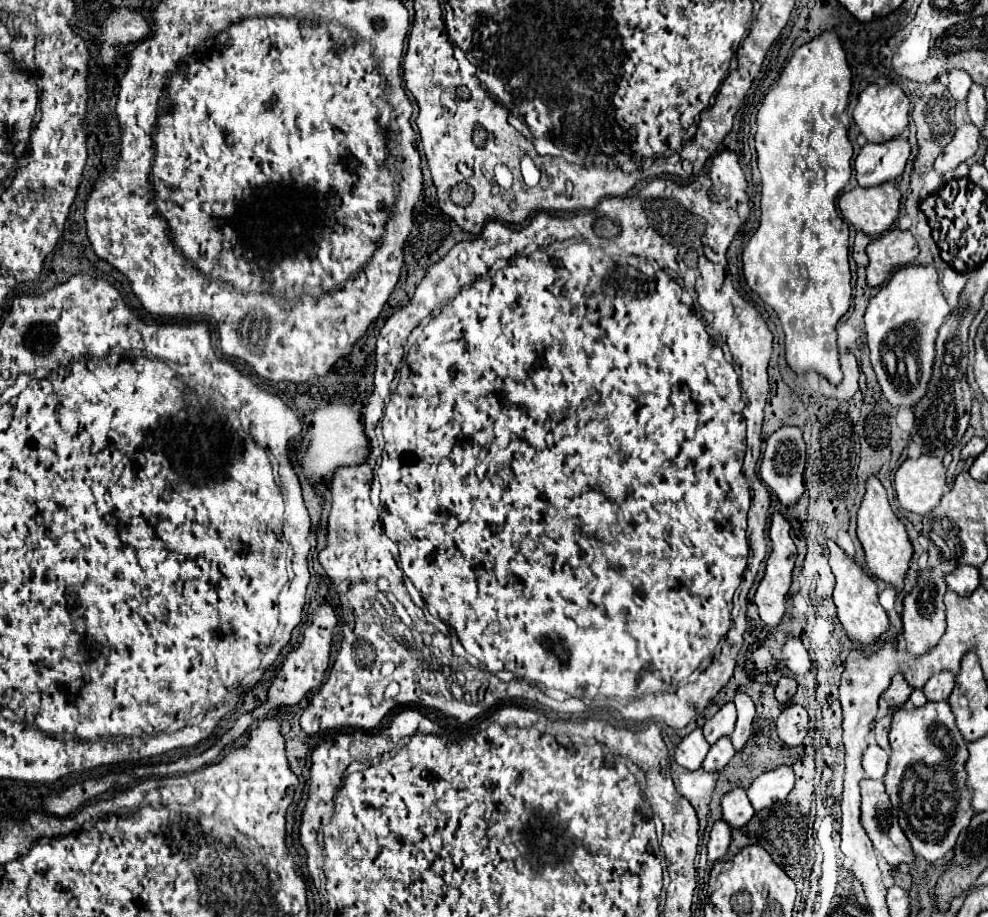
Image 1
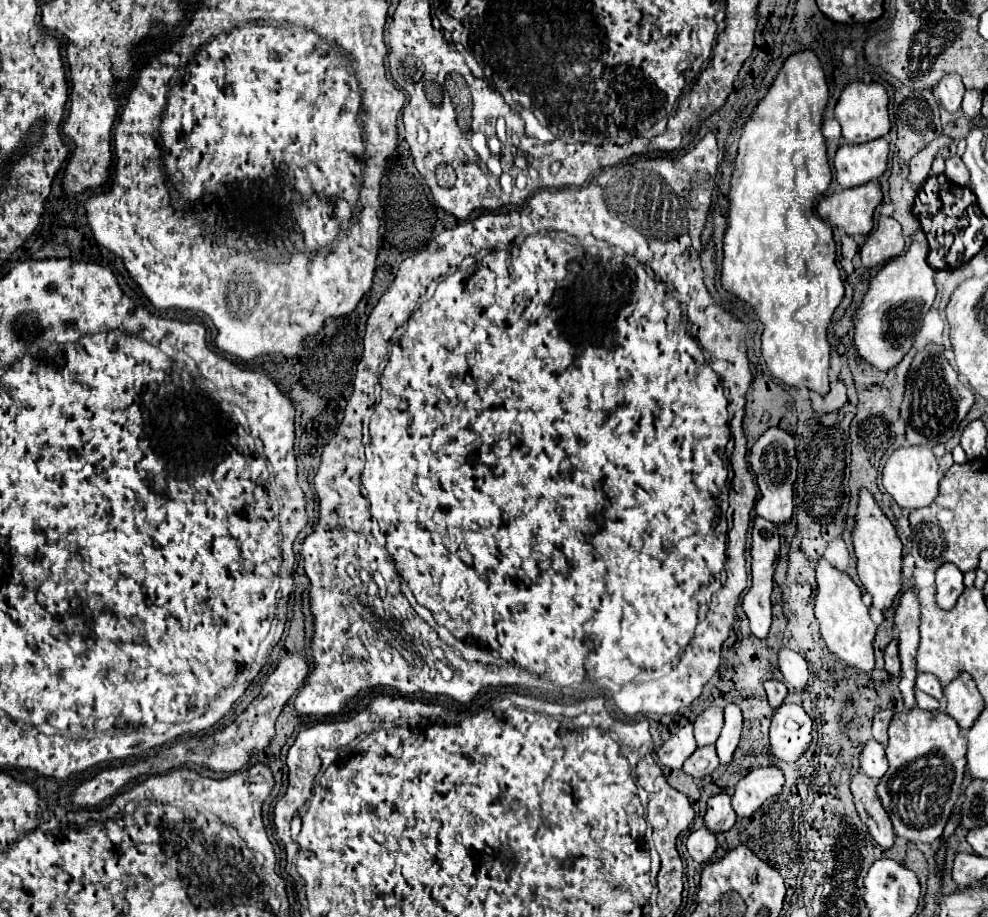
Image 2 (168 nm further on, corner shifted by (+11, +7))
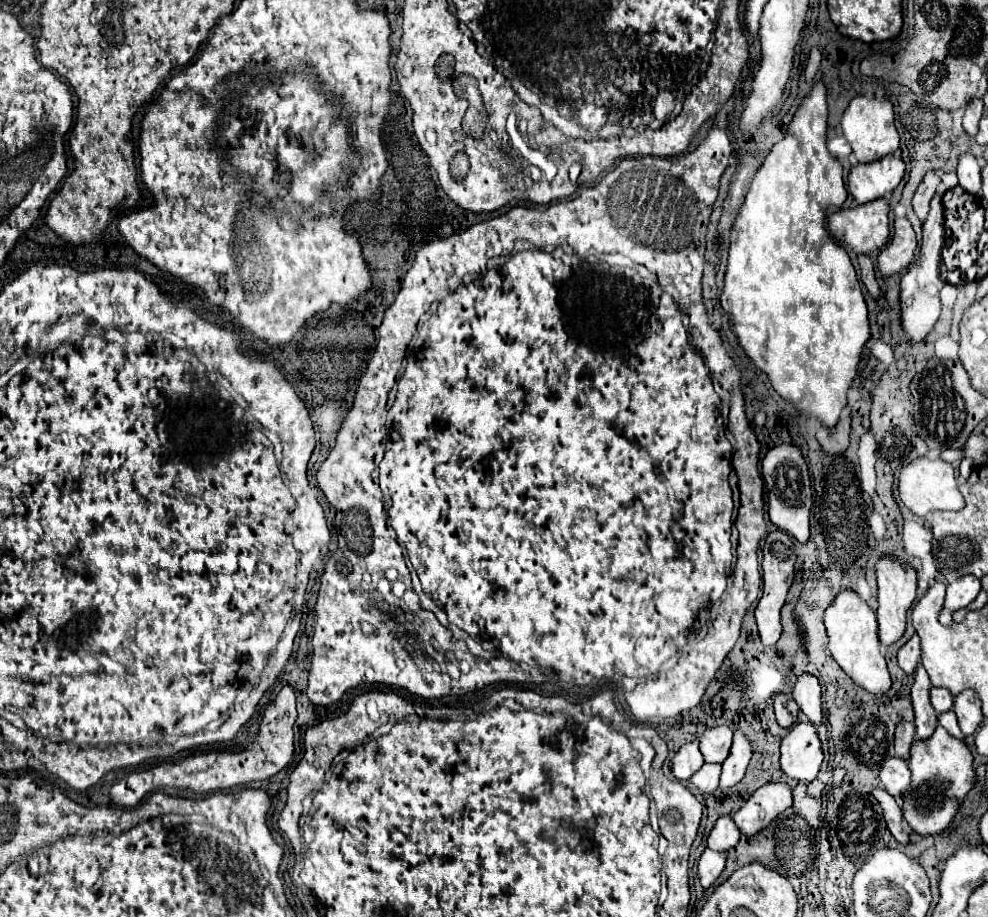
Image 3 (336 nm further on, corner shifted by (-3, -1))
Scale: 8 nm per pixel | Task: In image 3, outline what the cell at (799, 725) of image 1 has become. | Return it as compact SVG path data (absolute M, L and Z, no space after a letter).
M812 722L794 724L782 738L780 768L788 778L810 782L818 776L824 752Z

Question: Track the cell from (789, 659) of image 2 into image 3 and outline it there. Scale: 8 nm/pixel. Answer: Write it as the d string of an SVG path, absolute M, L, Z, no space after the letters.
M800 674L798 682L794 684L792 698L812 724L822 724L822 686L814 674Z

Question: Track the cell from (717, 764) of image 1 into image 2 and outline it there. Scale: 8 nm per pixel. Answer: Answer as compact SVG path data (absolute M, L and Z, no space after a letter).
M714 746L698 748L682 766L682 770L686 774L690 774L692 778L704 778L704 776L712 774L716 768L718 768L718 758L716 758Z

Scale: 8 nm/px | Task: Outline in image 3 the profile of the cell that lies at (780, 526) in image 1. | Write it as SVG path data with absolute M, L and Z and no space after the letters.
M774 530L768 534L768 538L764 540L764 560L762 560L762 582L764 582L764 594L756 606L756 624L758 624L758 634L762 638L762 644L766 646L774 646L780 636L782 636L782 624L780 624L780 610L786 602L786 594L788 588L794 580L794 562L796 562L796 554L794 554L794 544L790 540L790 536L782 530Z

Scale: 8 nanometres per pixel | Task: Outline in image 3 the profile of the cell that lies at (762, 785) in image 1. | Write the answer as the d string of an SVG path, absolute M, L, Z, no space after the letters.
M770 782L760 786L732 818L742 834L754 836L762 828L766 828L790 804L792 788L784 782Z

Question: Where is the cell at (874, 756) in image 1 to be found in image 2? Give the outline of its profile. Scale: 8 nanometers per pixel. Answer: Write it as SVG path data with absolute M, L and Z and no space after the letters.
M870 740L864 746L864 750L860 754L860 770L876 782L884 776L884 772L888 770L888 760L884 756L884 746L880 742Z

